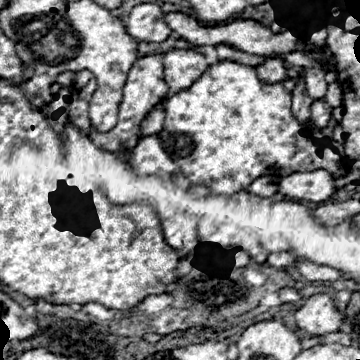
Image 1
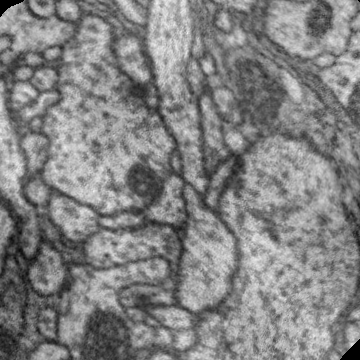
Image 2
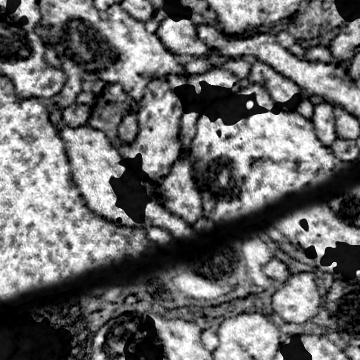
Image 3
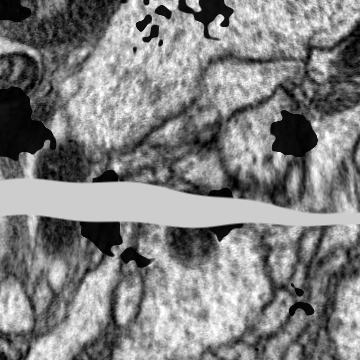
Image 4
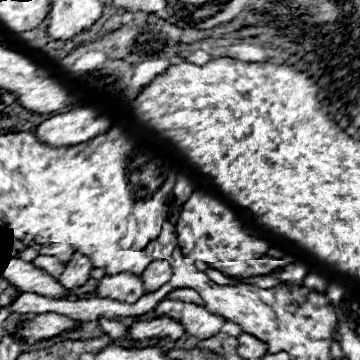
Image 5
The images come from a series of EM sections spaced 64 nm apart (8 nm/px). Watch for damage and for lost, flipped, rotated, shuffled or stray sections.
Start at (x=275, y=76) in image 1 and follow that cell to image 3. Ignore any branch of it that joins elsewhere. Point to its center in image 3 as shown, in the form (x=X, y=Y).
(x=284, y=91)

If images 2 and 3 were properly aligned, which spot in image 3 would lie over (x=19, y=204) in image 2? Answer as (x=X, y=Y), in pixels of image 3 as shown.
(x=243, y=50)

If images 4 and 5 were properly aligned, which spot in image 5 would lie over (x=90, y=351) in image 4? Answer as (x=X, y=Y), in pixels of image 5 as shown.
(x=9, y=108)

